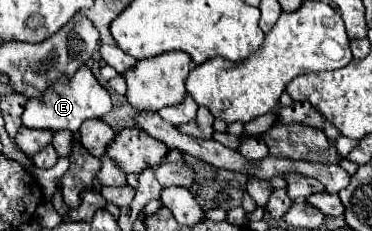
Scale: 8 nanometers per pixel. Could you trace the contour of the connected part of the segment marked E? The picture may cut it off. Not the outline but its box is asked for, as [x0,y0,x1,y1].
[21,65,111,131]

